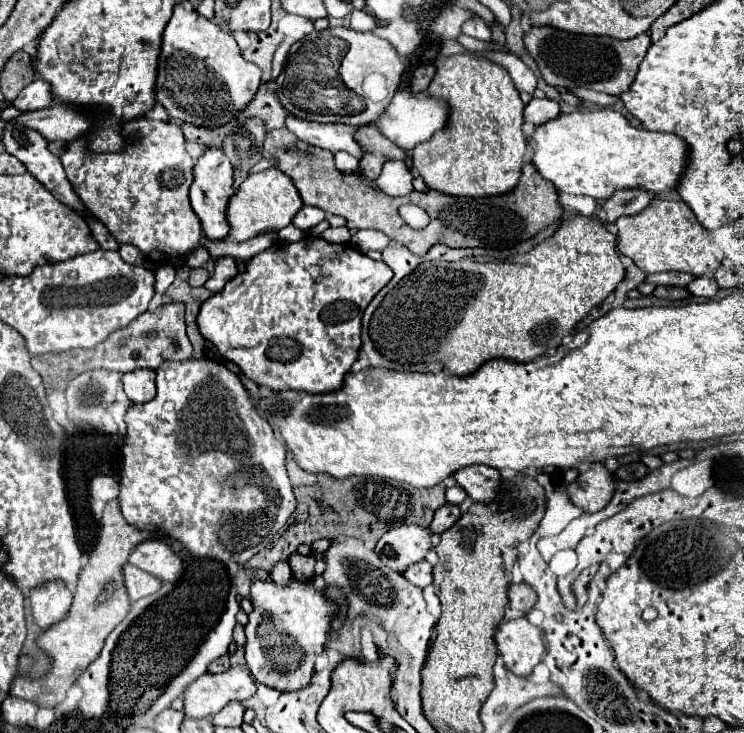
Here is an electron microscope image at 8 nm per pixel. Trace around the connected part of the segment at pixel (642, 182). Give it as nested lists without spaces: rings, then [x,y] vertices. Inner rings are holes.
[[[612,109],[602,111],[574,111],[574,113],[560,113],[556,119],[550,119],[534,129],[528,137],[532,145],[532,163],[542,179],[548,179],[558,193],[568,195],[588,195],[594,199],[608,199],[620,187],[644,187],[654,195],[662,191],[670,191],[678,185],[682,175],[688,147],[676,135],[652,133],[646,129],[636,129],[628,123],[628,119]]]

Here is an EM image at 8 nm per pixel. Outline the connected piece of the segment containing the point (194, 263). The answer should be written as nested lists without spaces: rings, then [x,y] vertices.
[[[198,249],[187,258],[187,264],[191,268],[202,268],[209,259],[210,255],[206,249]]]

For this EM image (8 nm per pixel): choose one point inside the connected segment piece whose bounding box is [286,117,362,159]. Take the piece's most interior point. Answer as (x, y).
(328, 137)

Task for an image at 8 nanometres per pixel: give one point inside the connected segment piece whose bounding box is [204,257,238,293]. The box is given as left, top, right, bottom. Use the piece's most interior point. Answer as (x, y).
(224, 269)

